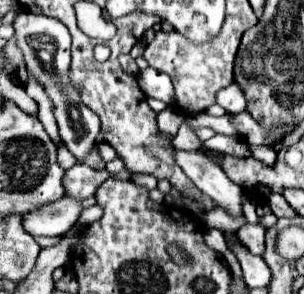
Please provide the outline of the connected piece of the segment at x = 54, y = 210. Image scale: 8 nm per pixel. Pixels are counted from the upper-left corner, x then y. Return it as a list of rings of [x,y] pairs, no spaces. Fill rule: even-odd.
[[[63,197],[61,201],[53,201],[49,205],[39,207],[35,213],[23,219],[23,227],[33,237],[61,237],[73,225],[83,211],[81,199]]]

